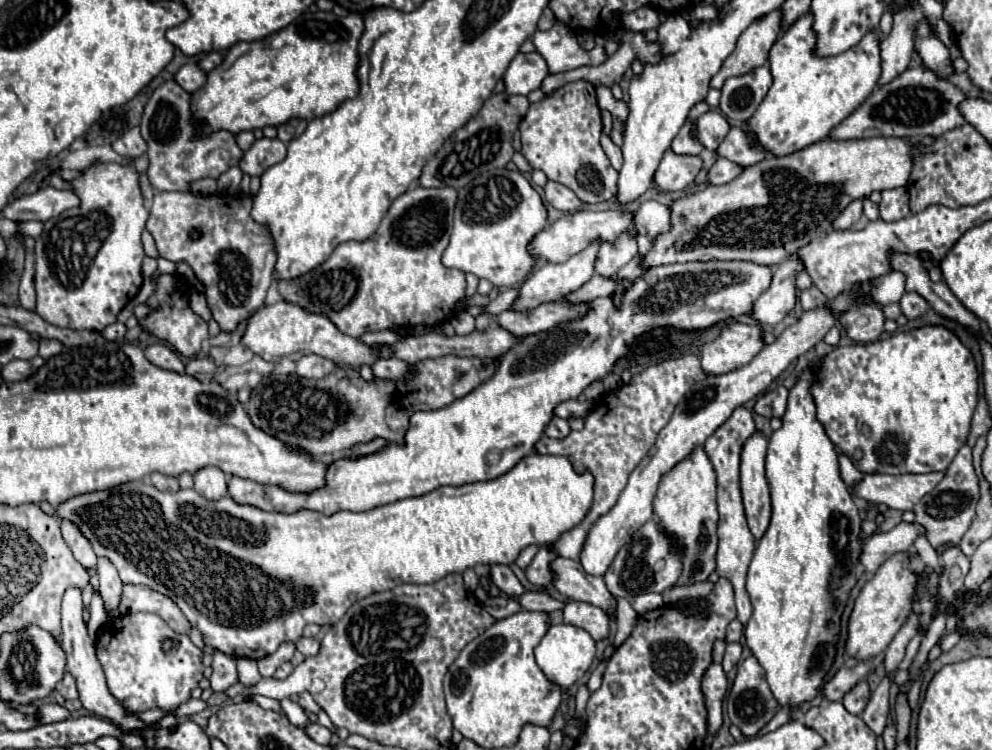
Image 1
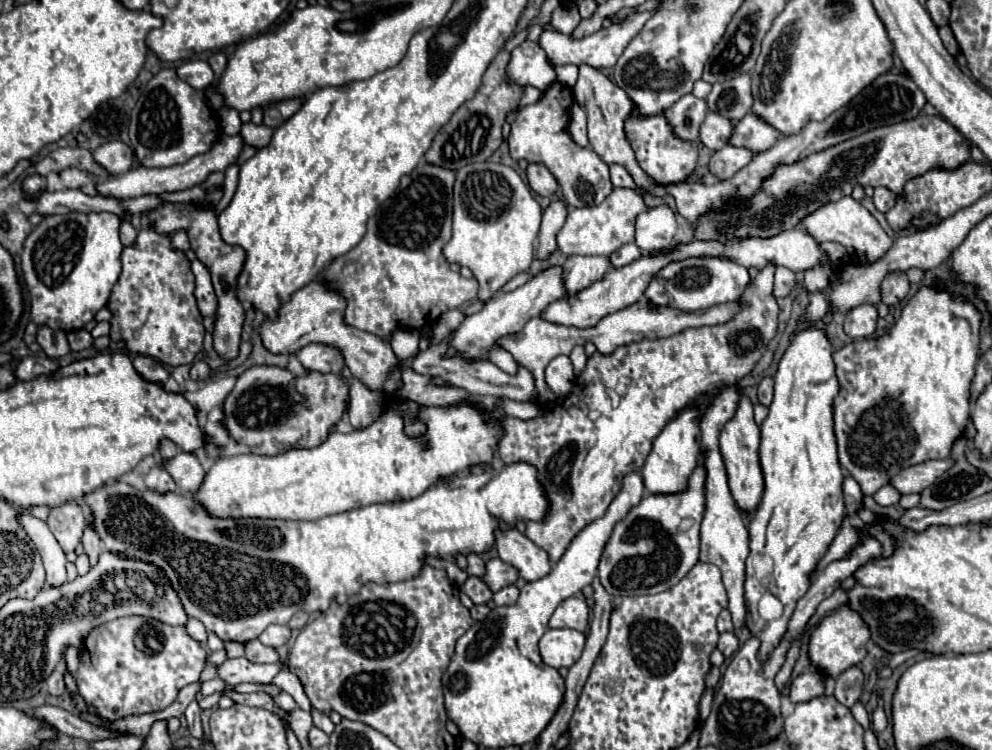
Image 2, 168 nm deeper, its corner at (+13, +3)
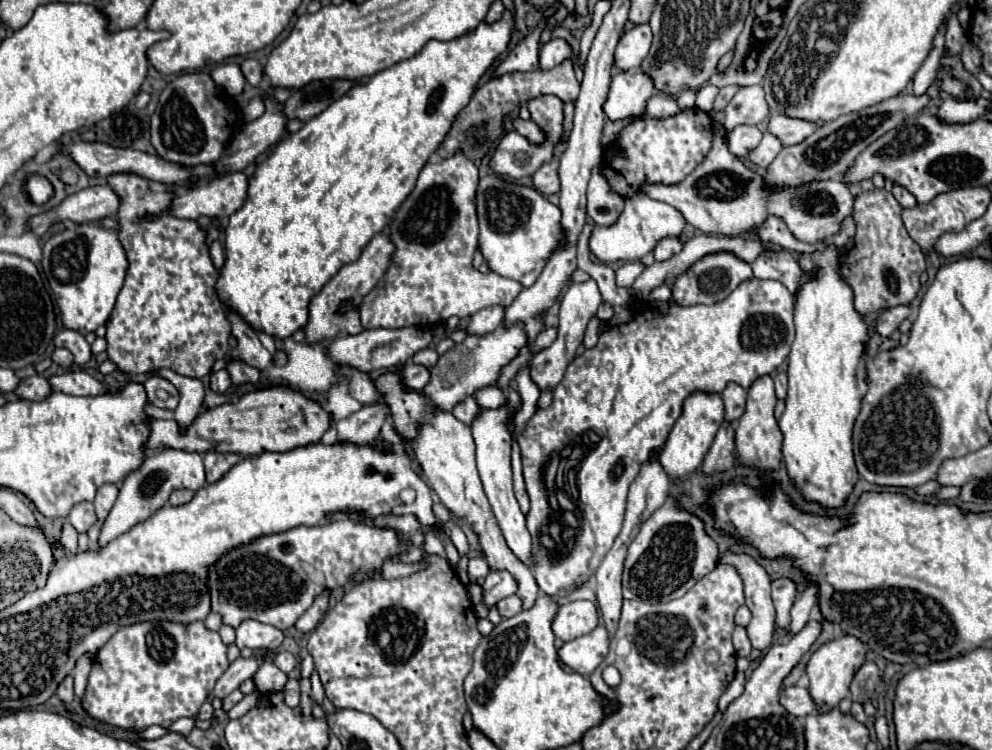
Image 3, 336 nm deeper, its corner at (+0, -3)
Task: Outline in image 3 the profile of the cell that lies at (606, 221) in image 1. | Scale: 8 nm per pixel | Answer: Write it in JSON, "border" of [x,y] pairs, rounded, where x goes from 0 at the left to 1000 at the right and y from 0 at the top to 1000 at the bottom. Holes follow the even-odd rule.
{"border":[[[641,257],[639,263],[631,265],[631,276],[623,295],[615,303],[601,300],[599,311],[595,316],[595,335],[605,345],[605,348],[643,348],[649,340],[657,337],[661,324],[671,319],[671,316],[688,316],[692,303],[690,287],[679,279],[673,271],[659,268],[651,257]]]}

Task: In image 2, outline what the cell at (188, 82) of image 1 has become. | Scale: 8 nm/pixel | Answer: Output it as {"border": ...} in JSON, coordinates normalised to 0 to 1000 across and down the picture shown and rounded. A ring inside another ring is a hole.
{"border":[[[203,79],[186,81],[176,95],[178,95],[180,105],[184,105],[186,111],[191,111],[197,119],[209,119],[217,108],[217,100],[215,100],[213,89],[209,87],[209,81],[203,81]]]}

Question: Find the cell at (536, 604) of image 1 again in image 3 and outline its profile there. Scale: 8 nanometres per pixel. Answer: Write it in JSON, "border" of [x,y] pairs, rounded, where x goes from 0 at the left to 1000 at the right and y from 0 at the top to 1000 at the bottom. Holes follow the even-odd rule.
{"border":[[[514,793],[514,796],[504,799],[504,801],[500,804],[500,812],[502,812],[504,823],[512,825],[512,823],[518,823],[518,820],[522,820],[522,817],[526,815],[526,801],[522,801],[522,796]]]}

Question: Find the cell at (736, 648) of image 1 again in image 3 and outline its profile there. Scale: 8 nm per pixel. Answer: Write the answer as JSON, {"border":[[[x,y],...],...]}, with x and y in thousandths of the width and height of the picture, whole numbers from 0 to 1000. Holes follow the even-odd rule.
{"border":[[[746,833],[740,841],[740,865],[742,865],[742,871],[746,876],[754,876],[756,868],[758,868],[758,860],[756,860],[756,852],[752,847],[752,839],[746,836]]]}

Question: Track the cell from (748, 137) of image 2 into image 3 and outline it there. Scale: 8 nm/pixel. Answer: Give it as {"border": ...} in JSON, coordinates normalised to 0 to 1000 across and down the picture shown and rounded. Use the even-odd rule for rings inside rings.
{"border":[[[780,153],[780,156],[776,156],[774,175],[780,177],[782,183],[786,183],[786,188],[790,193],[804,193],[813,183],[817,183],[825,172],[825,167],[827,164],[813,161],[813,159],[800,159],[794,153]]]}

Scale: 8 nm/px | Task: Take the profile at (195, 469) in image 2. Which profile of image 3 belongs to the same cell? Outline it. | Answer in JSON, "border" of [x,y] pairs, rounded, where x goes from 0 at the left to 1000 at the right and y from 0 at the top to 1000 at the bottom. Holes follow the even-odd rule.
{"border":[[[165,599],[157,607],[147,607],[143,620],[129,631],[127,639],[123,641],[119,665],[113,676],[113,681],[109,684],[101,719],[99,719],[99,729],[107,727],[109,721],[113,721],[115,716],[127,711],[129,705],[133,705],[135,700],[147,695],[149,689],[153,689],[163,673],[169,671],[169,663],[175,652],[192,652],[192,655],[200,655],[202,649],[208,647],[208,636],[206,636],[206,620],[204,620],[204,609],[200,604],[190,604],[190,601],[179,601],[179,599]]]}

